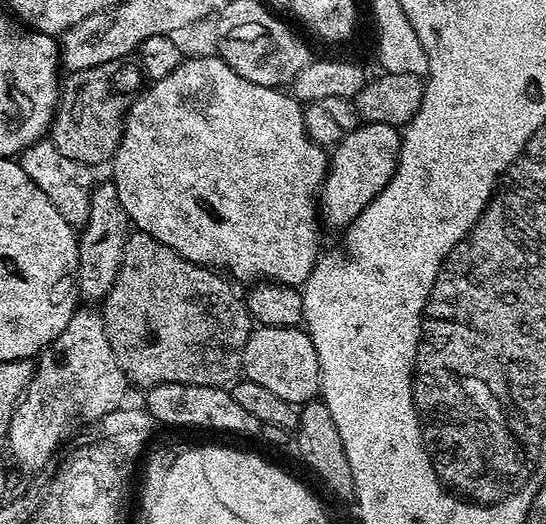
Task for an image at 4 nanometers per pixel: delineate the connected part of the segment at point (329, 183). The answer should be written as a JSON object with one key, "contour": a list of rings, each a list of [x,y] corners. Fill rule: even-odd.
{"contour":[[[361,123],[355,131],[351,131],[339,142],[332,146],[331,156],[329,157],[329,171],[325,174],[325,182],[321,184],[319,194],[319,217],[326,226],[344,230],[346,225],[350,225],[354,219],[363,211],[363,207],[370,205],[387,187],[387,183],[397,170],[397,155],[401,152],[401,133],[398,126],[388,125],[387,123]]]}

